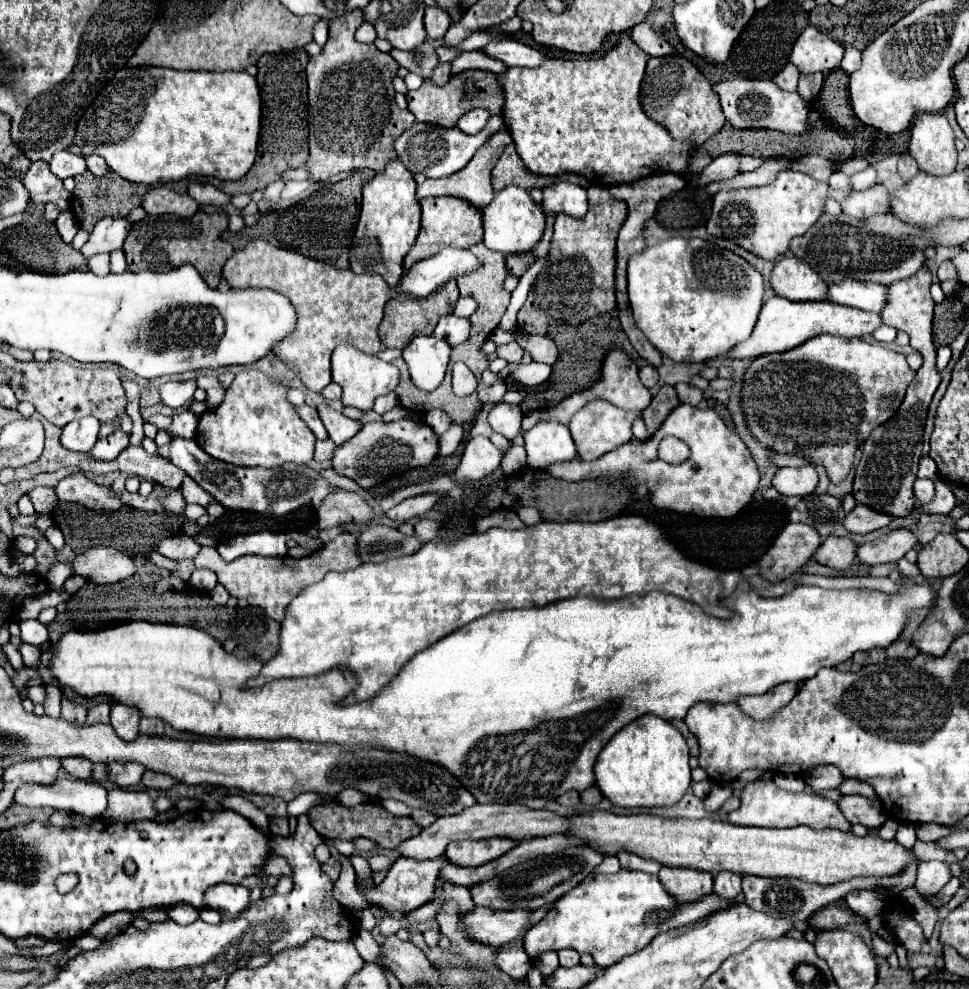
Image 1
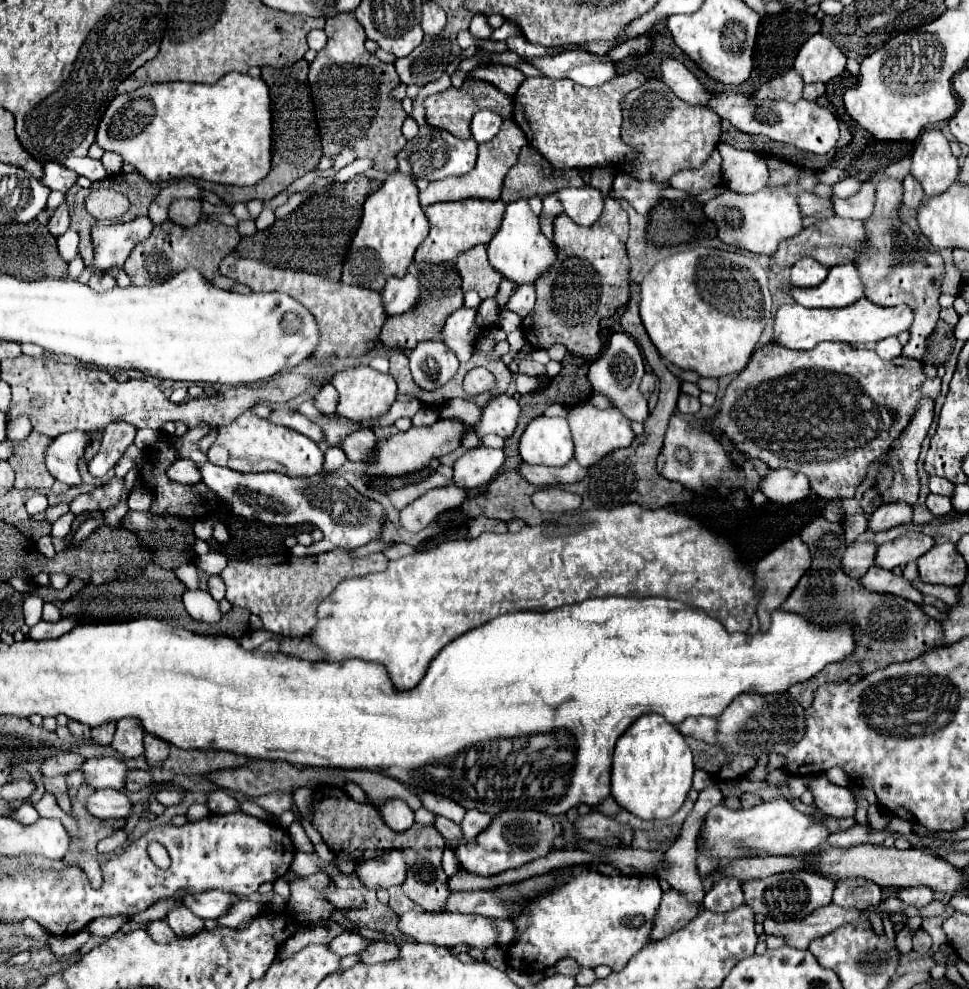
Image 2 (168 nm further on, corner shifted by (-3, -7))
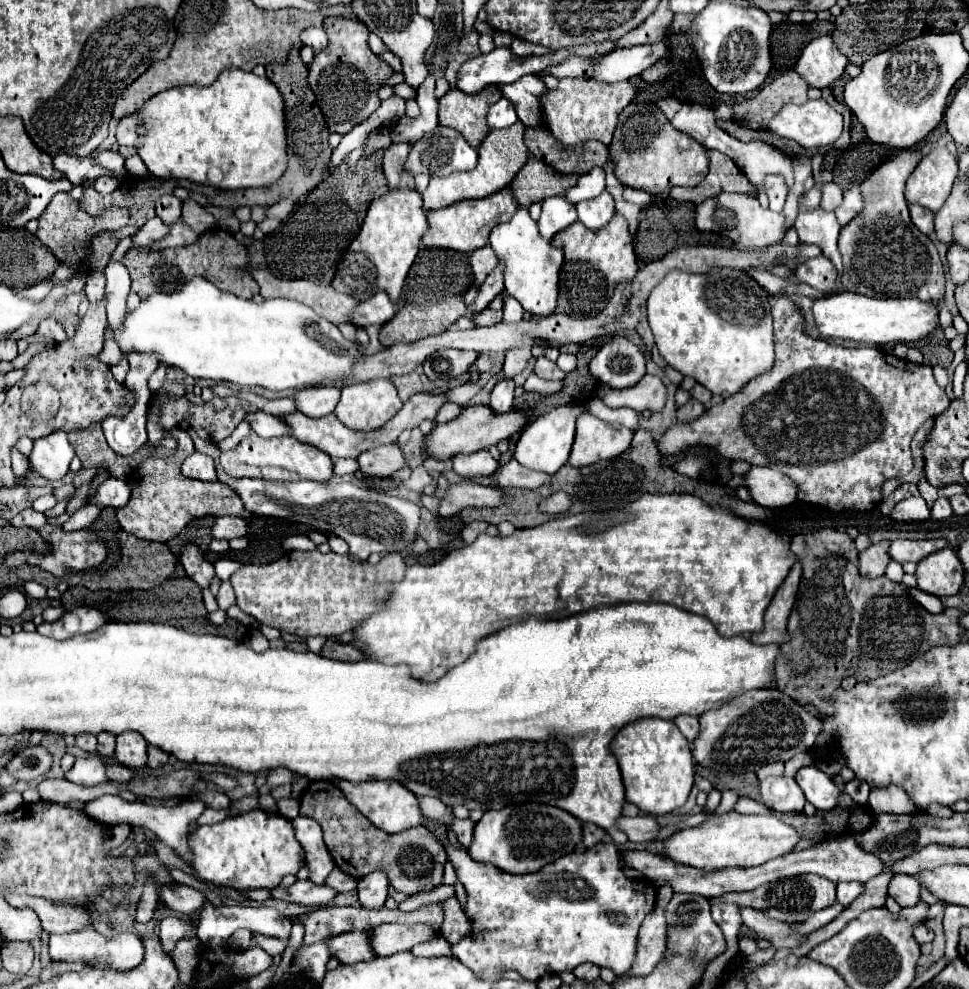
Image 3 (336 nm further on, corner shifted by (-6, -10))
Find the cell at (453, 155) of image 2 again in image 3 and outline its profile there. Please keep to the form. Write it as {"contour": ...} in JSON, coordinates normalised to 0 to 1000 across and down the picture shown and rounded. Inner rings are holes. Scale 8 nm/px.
{"contour":[[[450,127],[446,133],[438,135],[425,146],[417,172],[425,178],[462,178],[471,172],[491,170],[493,156],[475,133],[458,127]]]}

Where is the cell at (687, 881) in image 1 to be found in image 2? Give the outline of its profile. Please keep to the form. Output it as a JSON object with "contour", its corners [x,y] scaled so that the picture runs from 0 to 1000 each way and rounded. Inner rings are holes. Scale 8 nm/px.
{"contour":[[[690,899],[684,903],[684,909],[680,913],[680,919],[674,929],[674,939],[670,945],[670,953],[682,951],[690,947],[692,943],[707,937],[717,925],[721,923],[721,917],[709,913],[697,899]]]}

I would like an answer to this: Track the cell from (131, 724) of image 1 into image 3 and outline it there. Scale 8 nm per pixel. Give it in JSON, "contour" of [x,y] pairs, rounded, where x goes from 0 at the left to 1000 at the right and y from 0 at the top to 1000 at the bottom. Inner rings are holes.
{"contour":[[[126,740],[120,744],[120,768],[136,779],[151,772],[151,748],[142,740]]]}

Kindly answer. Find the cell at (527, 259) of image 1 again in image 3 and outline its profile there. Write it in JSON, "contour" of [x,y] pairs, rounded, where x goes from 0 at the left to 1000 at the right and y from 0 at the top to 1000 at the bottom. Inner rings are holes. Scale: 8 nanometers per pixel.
{"contour":[[[514,297],[514,301],[510,301],[506,305],[506,309],[489,320],[491,330],[510,330],[518,324],[518,311],[520,311],[520,297]]]}

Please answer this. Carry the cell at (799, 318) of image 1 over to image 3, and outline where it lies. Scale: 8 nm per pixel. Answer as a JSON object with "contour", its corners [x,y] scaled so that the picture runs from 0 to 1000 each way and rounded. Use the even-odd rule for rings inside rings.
{"contour":[[[881,295],[842,303],[838,309],[840,328],[848,342],[869,342],[910,350],[914,346],[943,346],[968,330],[968,309],[945,301],[898,301]]]}

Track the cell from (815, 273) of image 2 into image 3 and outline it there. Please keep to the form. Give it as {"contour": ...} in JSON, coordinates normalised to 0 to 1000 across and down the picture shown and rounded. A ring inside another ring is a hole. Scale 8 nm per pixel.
{"contour":[[[844,259],[844,261],[836,261],[832,265],[828,265],[821,273],[819,273],[821,281],[826,285],[832,285],[844,293],[857,293],[863,285],[863,271],[861,267],[850,261],[850,259]]]}

